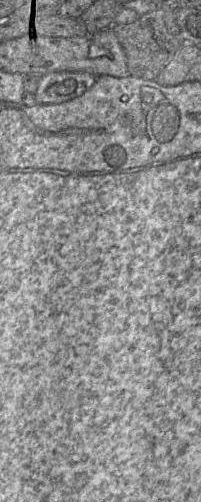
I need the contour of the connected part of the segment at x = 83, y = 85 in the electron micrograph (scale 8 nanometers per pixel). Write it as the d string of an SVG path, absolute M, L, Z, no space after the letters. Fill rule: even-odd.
M53 72L40 76L34 95L39 104L60 104L83 95L96 80L97 76L88 72Z

